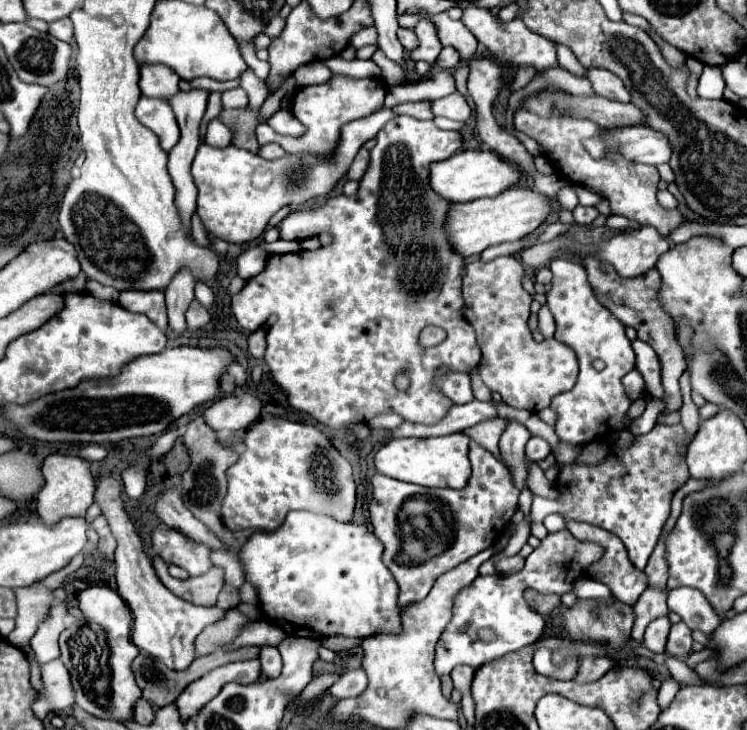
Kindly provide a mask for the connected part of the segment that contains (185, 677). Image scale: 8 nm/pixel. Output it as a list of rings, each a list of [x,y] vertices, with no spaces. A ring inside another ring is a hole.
[[[242,646],[242,648],[234,648],[234,650],[216,650],[216,652],[210,654],[210,656],[196,658],[196,660],[190,664],[190,668],[186,668],[186,670],[182,670],[182,672],[174,672],[174,670],[170,670],[168,666],[164,666],[160,660],[156,660],[156,658],[152,658],[152,656],[140,654],[140,656],[132,662],[132,672],[134,672],[136,684],[138,684],[140,690],[142,690],[142,696],[144,696],[148,702],[156,704],[156,706],[166,706],[168,702],[174,702],[190,682],[202,678],[202,676],[208,674],[210,670],[214,670],[214,668],[218,668],[218,666],[224,666],[224,664],[230,664],[230,662],[236,662],[236,660],[252,660],[252,658],[258,658],[258,656],[260,656],[260,646]]]

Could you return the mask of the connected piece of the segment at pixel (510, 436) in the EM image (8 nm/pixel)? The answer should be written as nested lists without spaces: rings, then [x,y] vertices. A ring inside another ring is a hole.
[[[510,422],[500,438],[500,460],[508,468],[512,476],[512,484],[518,490],[526,488],[528,470],[532,464],[532,460],[528,460],[524,454],[524,446],[528,440],[530,440],[530,432],[518,422]]]

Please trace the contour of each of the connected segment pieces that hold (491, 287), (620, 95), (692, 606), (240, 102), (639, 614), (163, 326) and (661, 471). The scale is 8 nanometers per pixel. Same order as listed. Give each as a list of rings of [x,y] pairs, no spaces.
[[[498,256],[490,262],[480,260],[480,262],[468,264],[464,274],[464,284],[462,284],[462,294],[464,294],[462,316],[476,330],[476,338],[482,348],[484,362],[478,366],[478,376],[482,378],[482,382],[490,390],[502,394],[502,400],[508,406],[538,412],[550,406],[556,394],[562,394],[574,388],[578,378],[578,362],[576,362],[576,354],[570,350],[570,346],[564,346],[564,342],[558,342],[556,338],[546,338],[544,342],[536,342],[532,338],[532,332],[528,328],[532,296],[522,286],[524,276],[526,276],[524,266],[514,256]]]
[[[588,68],[586,78],[590,80],[596,94],[610,100],[618,100],[618,102],[630,102],[628,90],[624,88],[622,80],[614,72],[604,68]]]
[[[696,588],[668,590],[668,606],[672,612],[680,614],[692,630],[700,630],[710,636],[720,626],[720,618],[712,604]]]
[[[242,88],[226,90],[226,92],[222,92],[222,104],[224,104],[224,108],[242,108],[248,104],[248,96]]]
[[[650,588],[644,590],[640,600],[634,604],[634,610],[636,610],[636,622],[632,628],[632,640],[640,644],[646,626],[652,620],[670,612],[666,606],[666,590],[650,590]]]
[[[126,290],[126,292],[120,292],[120,306],[124,306],[130,312],[146,314],[162,332],[168,330],[164,292],[136,292],[136,290]]]
[[[682,424],[676,426],[654,426],[648,434],[634,436],[632,444],[626,448],[612,448],[604,462],[600,464],[564,464],[554,486],[558,490],[558,498],[542,498],[538,494],[532,494],[532,522],[542,522],[548,514],[560,514],[562,518],[576,520],[576,522],[588,522],[594,526],[600,526],[612,534],[616,534],[626,550],[630,562],[638,568],[644,570],[650,554],[654,552],[654,546],[660,538],[662,526],[670,516],[670,500],[678,488],[682,488],[690,474],[688,466],[684,462],[686,458],[686,448],[690,444],[692,436],[684,430]]]

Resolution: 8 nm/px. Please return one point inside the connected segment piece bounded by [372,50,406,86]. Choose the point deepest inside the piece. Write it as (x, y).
(391, 73)

